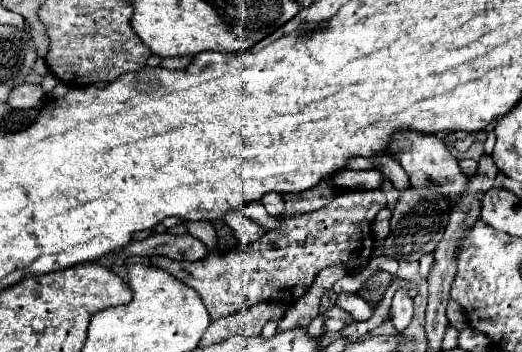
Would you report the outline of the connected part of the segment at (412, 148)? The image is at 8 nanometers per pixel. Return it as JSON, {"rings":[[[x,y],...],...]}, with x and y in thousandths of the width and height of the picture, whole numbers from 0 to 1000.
{"rings":[[[757,372],[749,395],[749,440],[764,457],[764,469],[784,497],[791,531],[822,531],[822,526],[849,526],[849,548],[860,554],[864,577],[872,582],[879,554],[895,537],[895,503],[883,497],[875,452],[852,418],[852,406],[833,384],[807,384],[803,372]]]}

